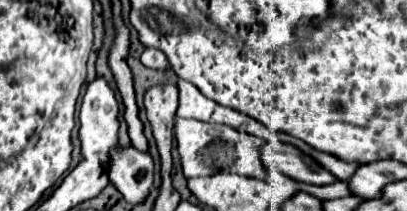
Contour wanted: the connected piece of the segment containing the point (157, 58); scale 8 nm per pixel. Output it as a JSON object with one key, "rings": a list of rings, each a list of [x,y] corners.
{"rings":[[[147,48],[140,57],[141,62],[151,69],[164,70],[169,66],[169,62],[160,50]]]}

